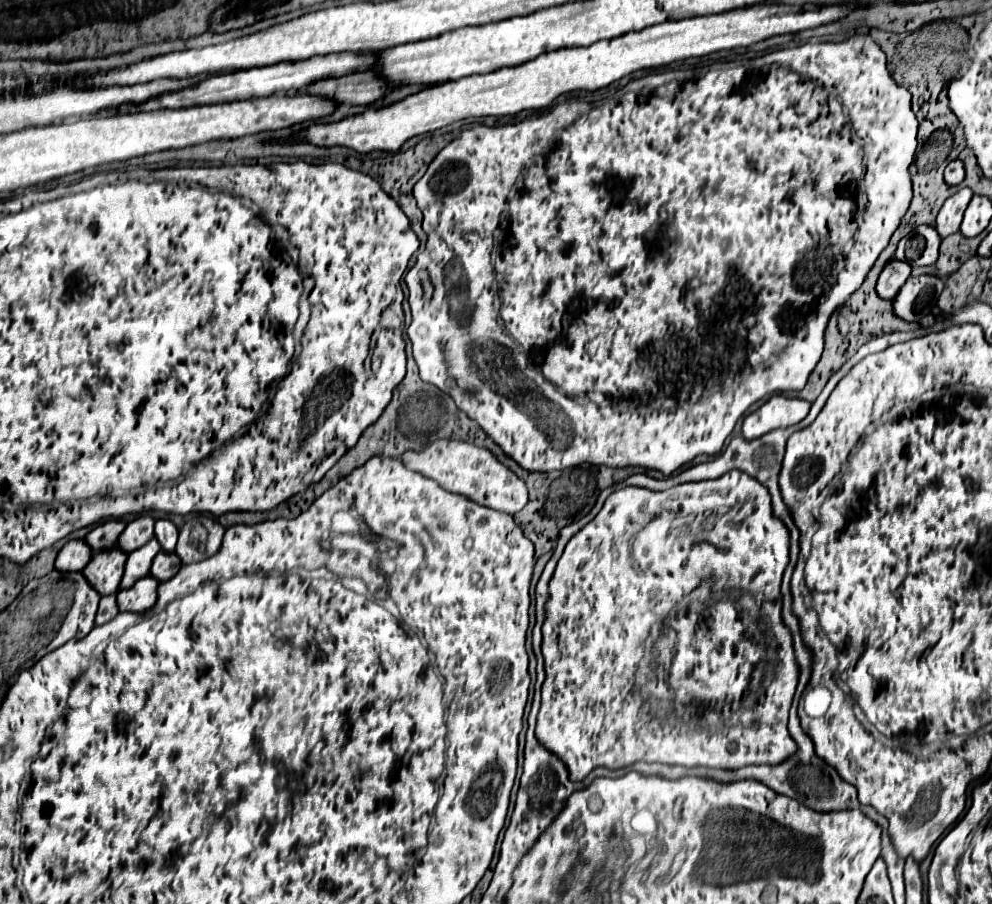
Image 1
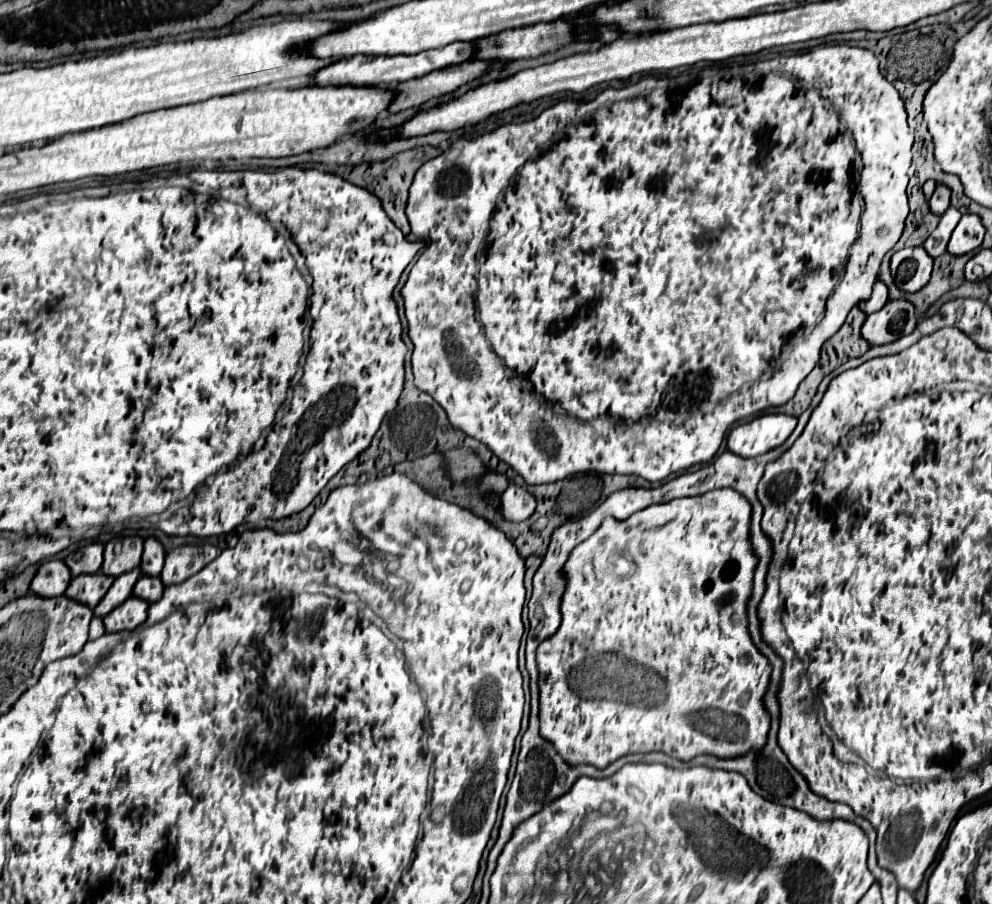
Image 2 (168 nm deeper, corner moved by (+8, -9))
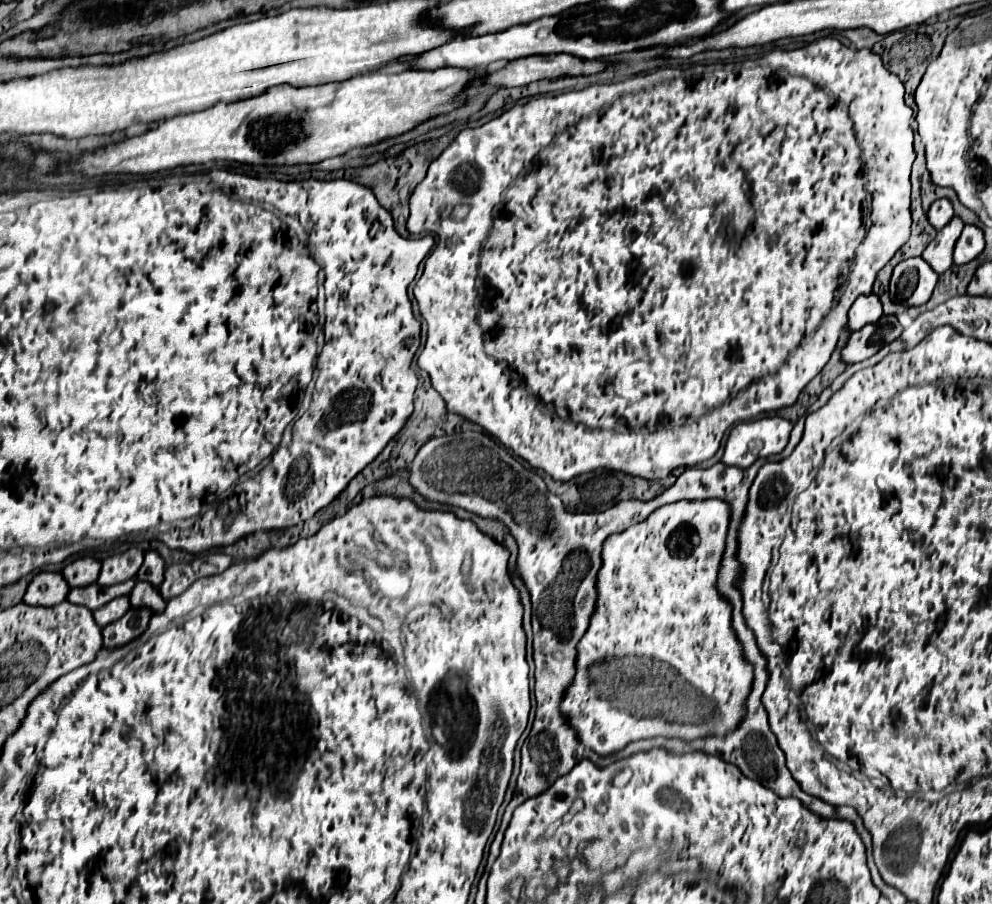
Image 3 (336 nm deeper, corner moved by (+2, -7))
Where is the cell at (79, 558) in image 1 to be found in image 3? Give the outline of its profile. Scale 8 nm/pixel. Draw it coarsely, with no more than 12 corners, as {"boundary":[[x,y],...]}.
{"boundary":[[39,572],[29,582],[23,602],[55,606],[69,586],[59,572]]}

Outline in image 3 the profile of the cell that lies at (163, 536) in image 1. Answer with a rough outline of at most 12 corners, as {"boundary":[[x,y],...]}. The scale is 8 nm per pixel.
{"boundary":[[147,552],[137,578],[157,588],[163,582],[163,564],[157,552]]}

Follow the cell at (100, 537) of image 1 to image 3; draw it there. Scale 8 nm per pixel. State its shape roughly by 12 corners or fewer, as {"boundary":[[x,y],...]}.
{"boundary":[[79,558],[63,568],[69,588],[97,582],[101,562]]}

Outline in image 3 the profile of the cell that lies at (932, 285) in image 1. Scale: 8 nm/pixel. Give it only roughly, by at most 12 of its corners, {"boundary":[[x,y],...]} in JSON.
{"boundary":[[895,316],[851,332],[841,362],[851,366],[871,358],[899,338]]}

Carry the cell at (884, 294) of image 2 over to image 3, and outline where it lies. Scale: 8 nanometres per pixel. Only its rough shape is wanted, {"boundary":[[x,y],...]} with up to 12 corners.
{"boundary":[[875,294],[857,298],[847,314],[847,328],[861,330],[881,318]]}

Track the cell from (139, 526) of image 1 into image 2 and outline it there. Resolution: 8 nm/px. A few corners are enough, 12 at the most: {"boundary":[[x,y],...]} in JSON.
{"boundary":[[141,536],[111,538],[103,574],[119,576],[139,566]]}

